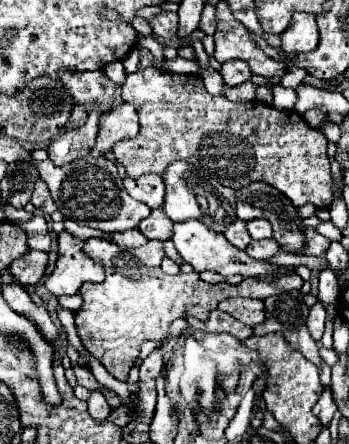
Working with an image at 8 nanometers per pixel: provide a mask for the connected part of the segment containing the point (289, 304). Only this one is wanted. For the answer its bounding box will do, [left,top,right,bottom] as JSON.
[253,291,331,389]

